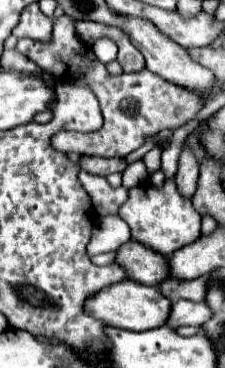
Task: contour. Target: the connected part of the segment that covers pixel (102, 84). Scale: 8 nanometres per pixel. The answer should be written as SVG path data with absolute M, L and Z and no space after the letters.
M59 16L55 18L55 28L53 28L53 40L49 44L35 42L35 40L19 40L17 50L25 54L29 60L33 60L39 68L43 68L47 74L53 76L57 82L73 82L81 86L89 86L93 94L97 96L103 112L105 124L91 134L81 134L81 132L69 132L61 130L53 134L51 146L59 152L77 152L81 156L105 156L105 158L125 158L129 152L137 150L149 136L155 136L157 132L165 128L179 128L193 120L197 112L205 106L199 98L193 100L179 100L179 98L169 98L169 90L161 86L159 76L151 76L149 70L133 72L133 74L119 74L113 76L107 72L107 68L95 60L89 58L89 46L77 36L75 24L69 16Z

